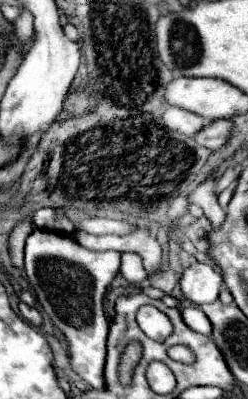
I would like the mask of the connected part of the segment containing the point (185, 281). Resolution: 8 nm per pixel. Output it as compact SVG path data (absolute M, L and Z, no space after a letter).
M206 263L190 265L180 281L184 297L196 305L214 303L218 299L220 285L222 285L222 275L212 265Z

